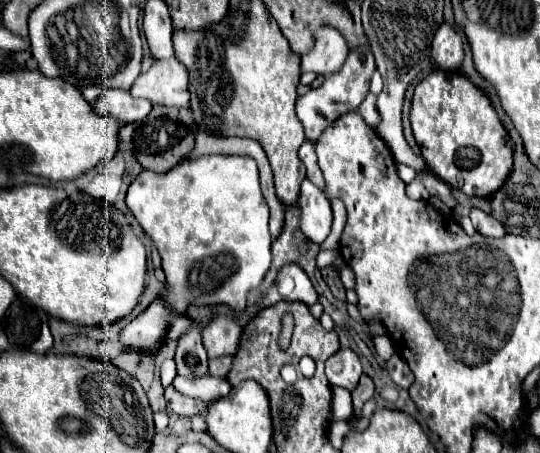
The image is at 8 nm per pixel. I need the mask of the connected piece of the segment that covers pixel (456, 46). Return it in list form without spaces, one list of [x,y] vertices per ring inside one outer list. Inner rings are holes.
[[[443,22],[439,26],[431,44],[431,56],[439,68],[449,70],[449,72],[459,70],[463,62],[463,42],[451,24]]]

